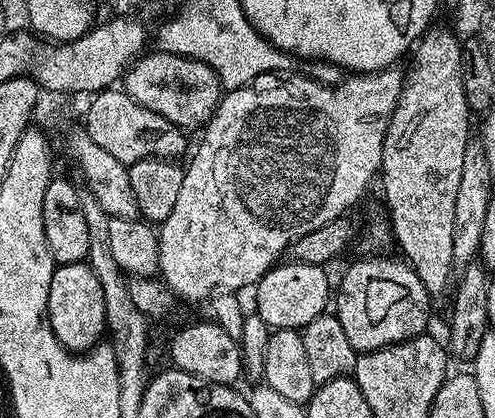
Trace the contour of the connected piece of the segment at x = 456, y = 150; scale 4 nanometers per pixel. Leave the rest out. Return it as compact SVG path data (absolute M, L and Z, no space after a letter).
M436 26L427 29L413 47L414 63L411 64L410 71L405 71L402 91L392 112L388 132L384 136L380 171L382 190L386 193L386 206L390 209L388 226L392 231L392 238L398 241L398 246L402 249L401 257L416 272L416 276L420 276L424 288L432 296L445 292L450 280L450 270L455 267L452 256L452 220L456 209L456 192L460 188L460 172L464 172L464 152L467 144L472 141L472 111L464 96L462 79L462 42L452 31Z

